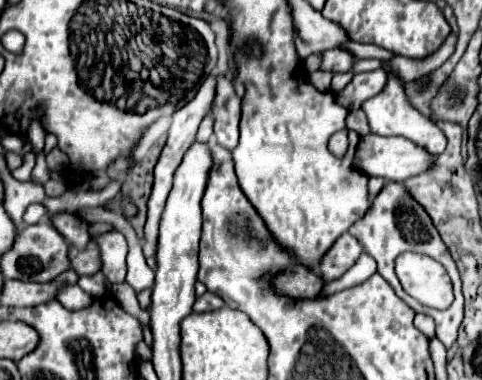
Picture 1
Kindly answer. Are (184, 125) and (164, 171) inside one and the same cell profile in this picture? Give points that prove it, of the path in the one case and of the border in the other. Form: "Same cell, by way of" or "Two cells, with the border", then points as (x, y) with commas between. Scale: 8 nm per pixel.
Same cell, by way of (175, 148)

